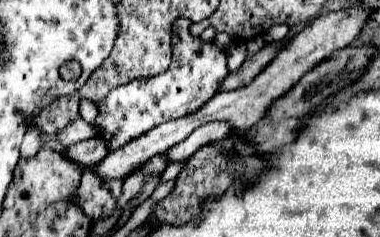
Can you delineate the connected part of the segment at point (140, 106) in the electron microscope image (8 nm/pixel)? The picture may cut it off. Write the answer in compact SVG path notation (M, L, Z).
M180 17L174 21L172 29L172 63L170 67L150 79L134 79L122 87L112 89L98 105L98 117L94 119L94 127L100 131L100 137L108 143L108 149L114 151L128 141L140 137L142 133L154 129L160 123L196 113L210 97L218 93L218 81L226 77L226 53L218 49L214 43L206 43L198 37L190 35L192 21Z

